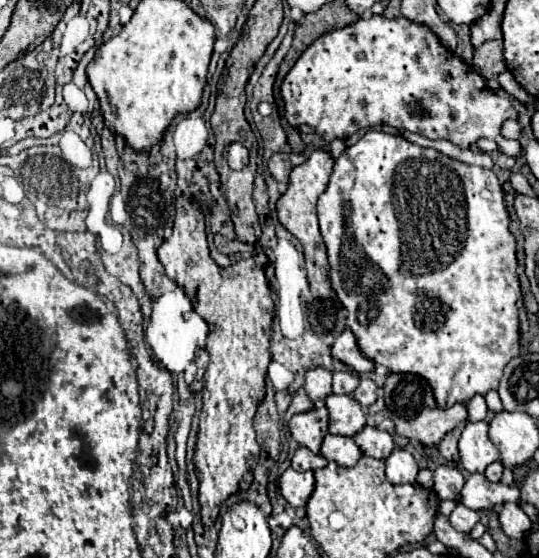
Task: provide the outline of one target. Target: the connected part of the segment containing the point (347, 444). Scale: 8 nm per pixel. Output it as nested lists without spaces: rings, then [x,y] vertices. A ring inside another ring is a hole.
[[[327,435],[323,439],[323,445],[321,445],[321,455],[325,459],[329,459],[329,461],[339,463],[341,467],[353,467],[363,453],[361,453],[361,449],[355,445],[355,441],[351,437]]]

